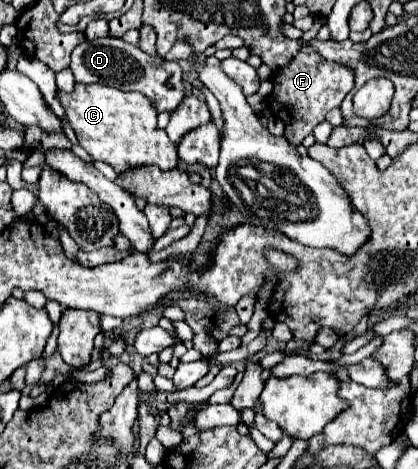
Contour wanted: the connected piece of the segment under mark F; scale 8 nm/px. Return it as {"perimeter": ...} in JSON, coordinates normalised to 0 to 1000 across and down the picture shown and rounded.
{"perimeter":[[[722,102],[722,111],[679,141],[656,166],[656,192],[646,196],[646,230],[684,269],[684,299],[699,311],[722,307],[722,299],[746,286],[746,277],[775,260],[785,235],[818,222],[823,205],[847,188],[847,158],[818,141],[770,128],[751,107]]]}

